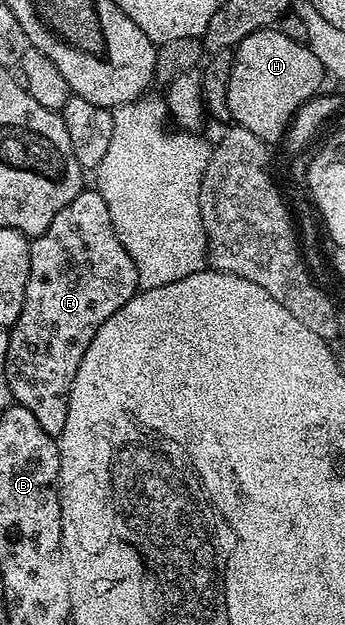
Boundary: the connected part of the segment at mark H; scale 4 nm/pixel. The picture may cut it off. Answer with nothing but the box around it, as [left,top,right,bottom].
[229,28,325,144]

